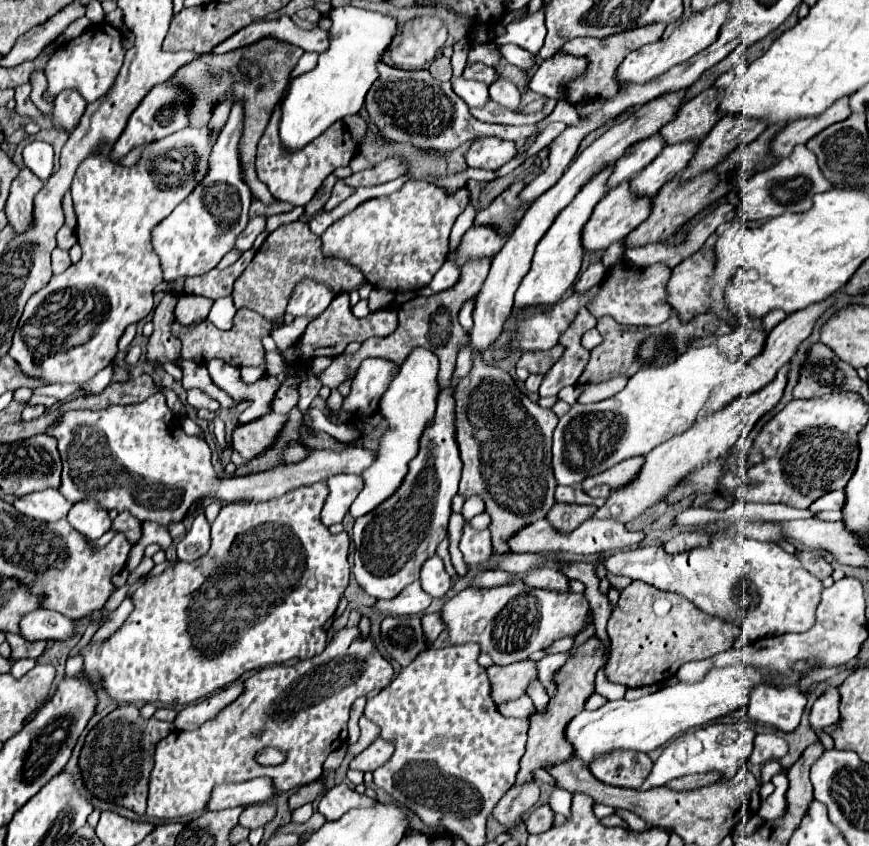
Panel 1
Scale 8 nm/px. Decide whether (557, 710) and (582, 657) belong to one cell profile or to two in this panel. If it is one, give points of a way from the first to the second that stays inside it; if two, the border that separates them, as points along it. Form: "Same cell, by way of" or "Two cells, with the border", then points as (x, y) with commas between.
Same cell, by way of (567, 683)

